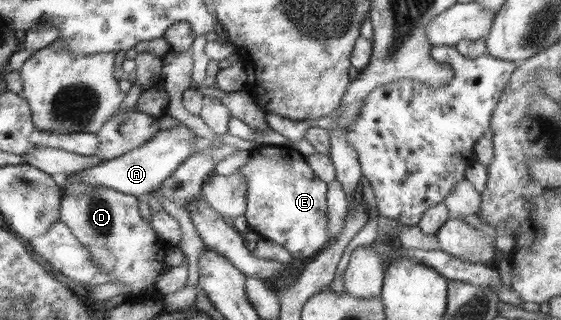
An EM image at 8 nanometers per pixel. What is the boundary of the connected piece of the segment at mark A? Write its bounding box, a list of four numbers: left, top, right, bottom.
[79,124,196,198]

